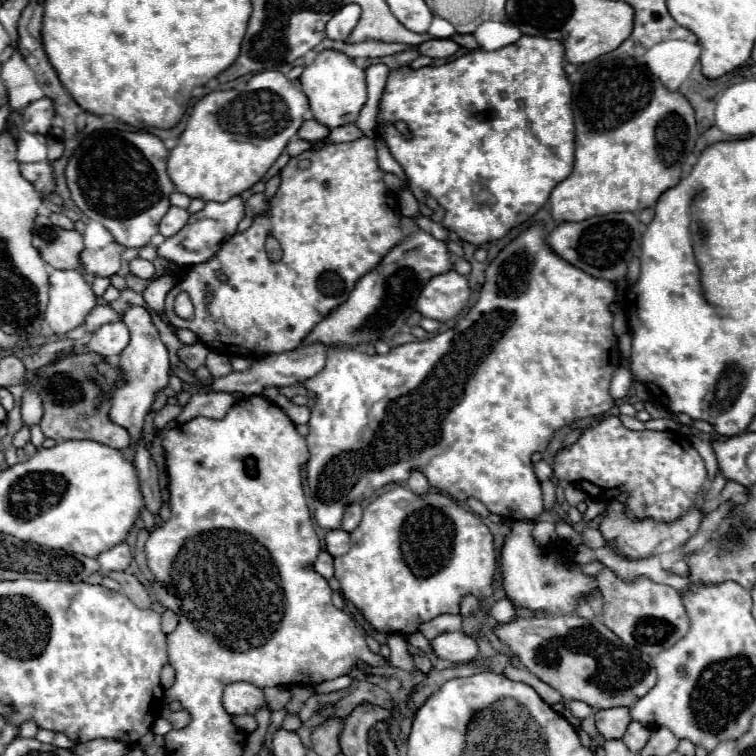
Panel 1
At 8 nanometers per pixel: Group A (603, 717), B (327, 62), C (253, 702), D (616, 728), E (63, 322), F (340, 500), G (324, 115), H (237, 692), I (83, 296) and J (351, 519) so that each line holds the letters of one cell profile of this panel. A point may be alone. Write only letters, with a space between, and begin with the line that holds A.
A D
B G
C H
E I
F
J

